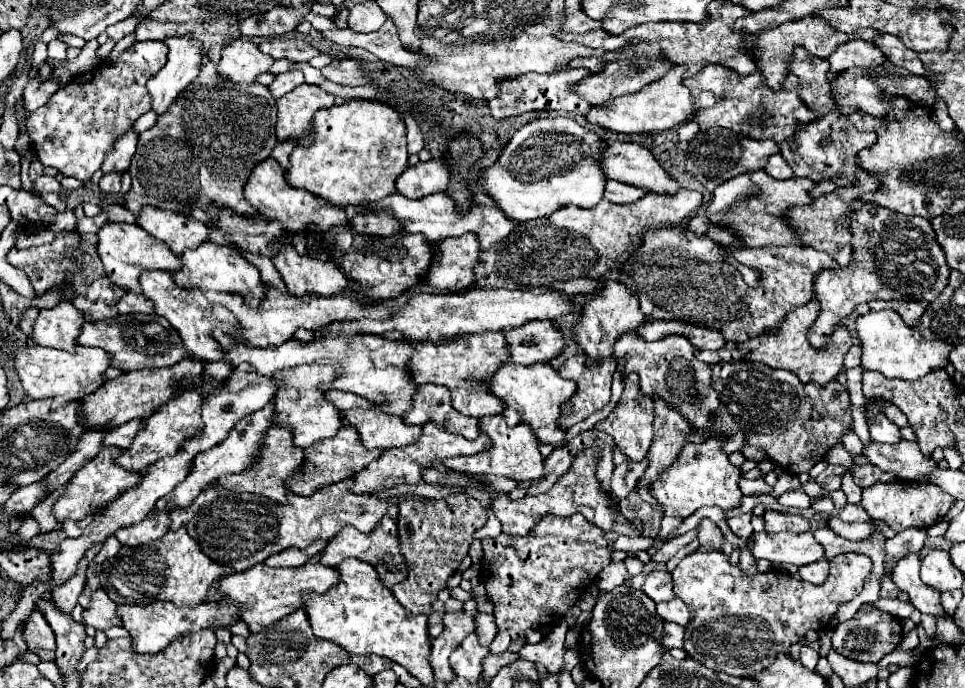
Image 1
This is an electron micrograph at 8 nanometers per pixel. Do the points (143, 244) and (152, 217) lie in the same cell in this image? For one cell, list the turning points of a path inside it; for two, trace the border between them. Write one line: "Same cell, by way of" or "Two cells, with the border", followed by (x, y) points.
Two cells, with the border (136, 222), (136, 225), (142, 227), (147, 234), (153, 235), (156, 239), (166, 243), (170, 247), (170, 251), (173, 251), (174, 255), (179, 256)

